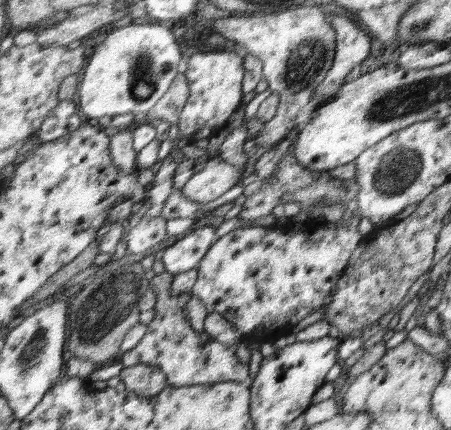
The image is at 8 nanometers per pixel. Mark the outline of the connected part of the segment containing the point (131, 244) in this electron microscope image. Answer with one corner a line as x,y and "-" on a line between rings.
161,215
152,217
152,219
146,219
146,221
140,221
127,234
128,227
125,225
123,236
124,241
126,241
126,253
128,255
144,253
146,249
166,241
168,237
166,221
167,219

